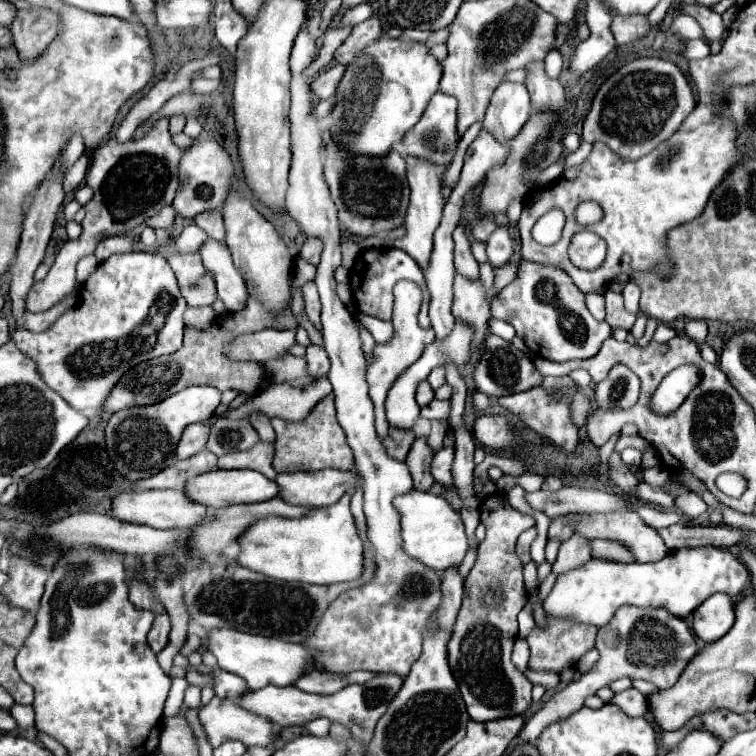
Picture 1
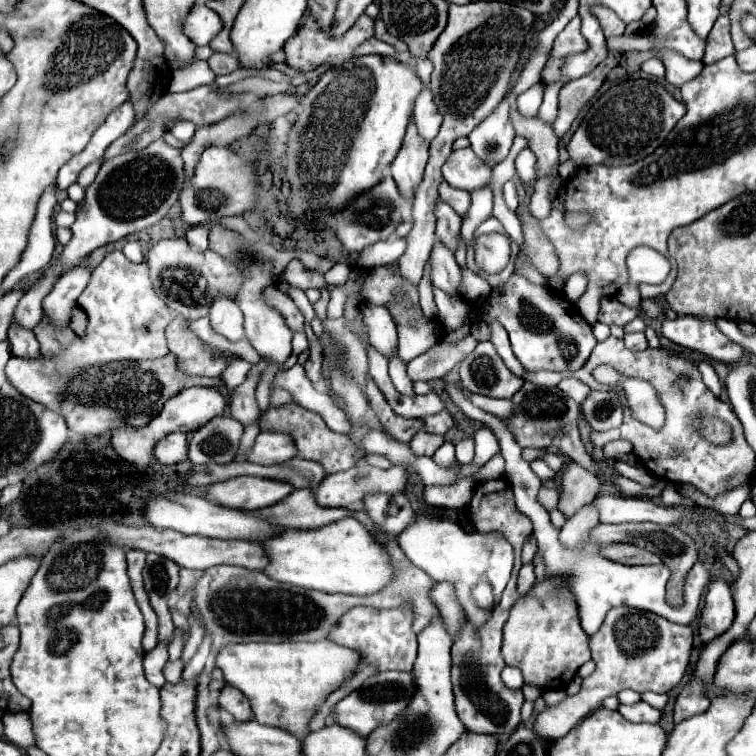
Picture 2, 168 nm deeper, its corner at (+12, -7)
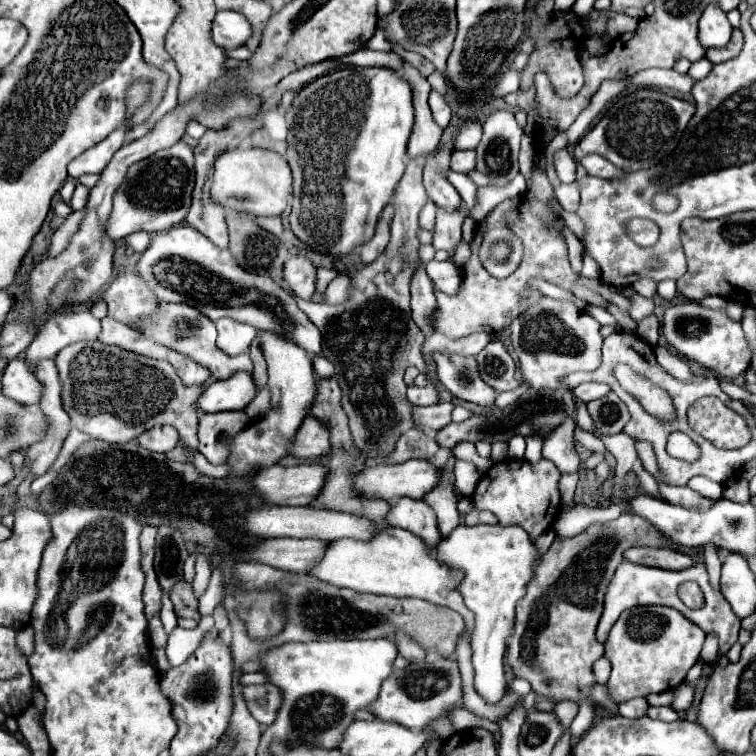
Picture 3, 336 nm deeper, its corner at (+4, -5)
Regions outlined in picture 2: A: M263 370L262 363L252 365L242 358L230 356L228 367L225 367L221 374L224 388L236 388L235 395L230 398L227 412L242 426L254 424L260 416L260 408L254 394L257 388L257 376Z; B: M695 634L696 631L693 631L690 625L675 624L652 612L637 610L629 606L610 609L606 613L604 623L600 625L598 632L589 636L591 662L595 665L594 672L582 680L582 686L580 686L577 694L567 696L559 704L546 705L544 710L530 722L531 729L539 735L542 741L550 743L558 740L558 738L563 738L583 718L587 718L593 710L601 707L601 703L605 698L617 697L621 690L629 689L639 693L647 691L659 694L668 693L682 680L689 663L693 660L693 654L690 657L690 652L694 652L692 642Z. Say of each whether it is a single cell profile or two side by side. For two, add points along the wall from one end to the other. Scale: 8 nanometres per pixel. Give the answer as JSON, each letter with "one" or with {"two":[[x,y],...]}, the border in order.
{"A":{"two":[[253,365],[247,378],[235,387]]},"B":"one"}

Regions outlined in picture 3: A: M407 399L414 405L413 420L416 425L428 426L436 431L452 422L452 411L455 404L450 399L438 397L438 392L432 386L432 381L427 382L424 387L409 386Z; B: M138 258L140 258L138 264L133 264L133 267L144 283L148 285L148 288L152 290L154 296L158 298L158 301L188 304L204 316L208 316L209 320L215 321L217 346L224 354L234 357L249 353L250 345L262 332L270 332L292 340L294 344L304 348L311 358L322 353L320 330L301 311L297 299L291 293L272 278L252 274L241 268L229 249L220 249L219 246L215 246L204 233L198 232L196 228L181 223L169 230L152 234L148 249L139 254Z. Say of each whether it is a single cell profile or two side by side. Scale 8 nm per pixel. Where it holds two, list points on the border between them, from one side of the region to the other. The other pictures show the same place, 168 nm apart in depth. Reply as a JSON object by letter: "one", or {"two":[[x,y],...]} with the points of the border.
{"A":{"two":[[442,399],[437,403],[414,407]]},"B":{"two":[[214,320],[225,316],[231,317],[238,321],[249,323],[258,333]]}}

